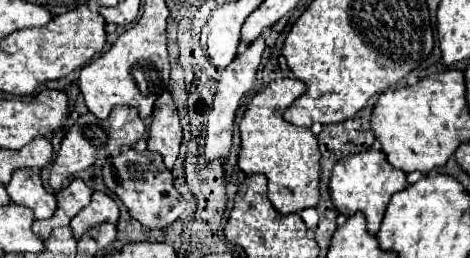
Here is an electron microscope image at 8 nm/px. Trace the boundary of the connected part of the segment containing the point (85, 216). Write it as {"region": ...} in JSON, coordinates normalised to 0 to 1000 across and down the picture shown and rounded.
{"region":[[[204,740],[196,756],[191,795],[183,795],[179,810],[166,818],[166,833],[153,849],[149,880],[157,895],[157,919],[170,926],[179,919],[191,888],[217,872],[217,864],[238,864],[247,872],[255,849],[255,810],[247,795],[247,779],[238,764],[230,764],[217,740]]]}

